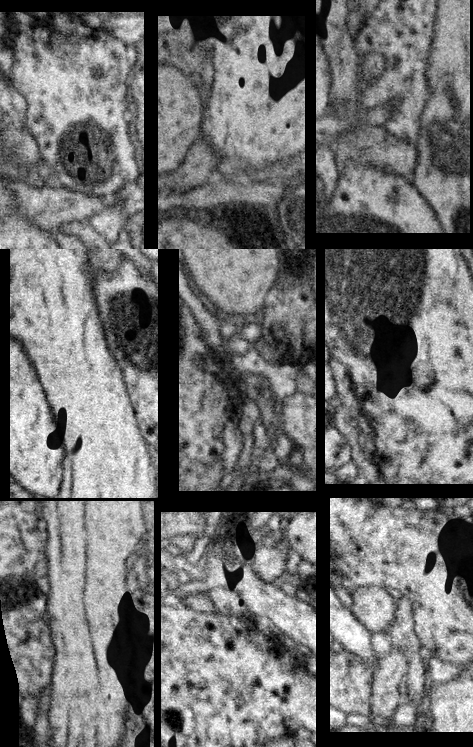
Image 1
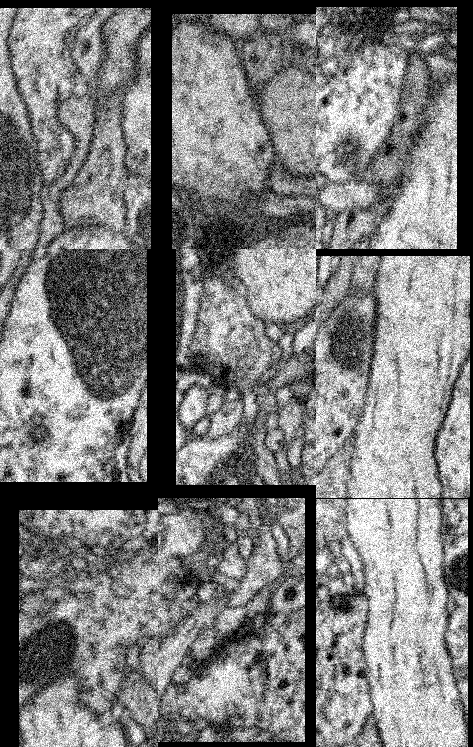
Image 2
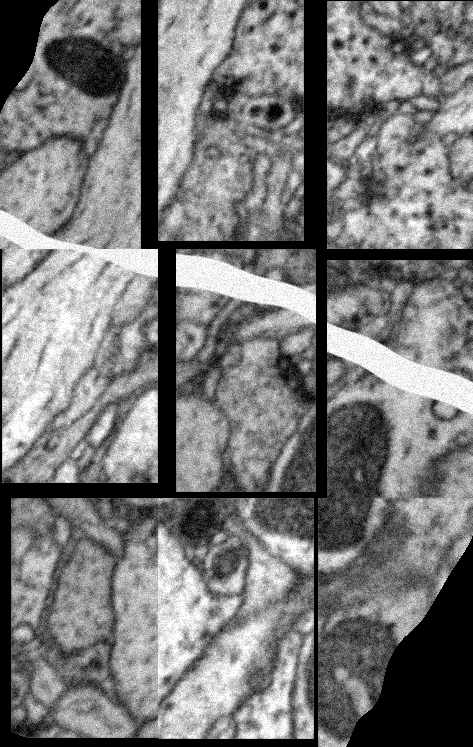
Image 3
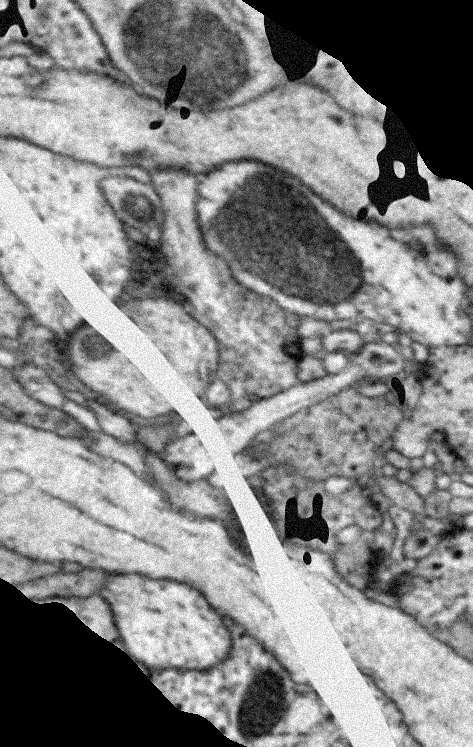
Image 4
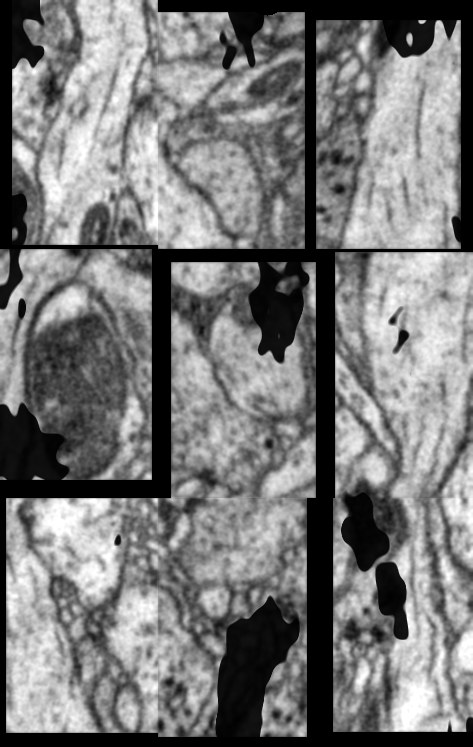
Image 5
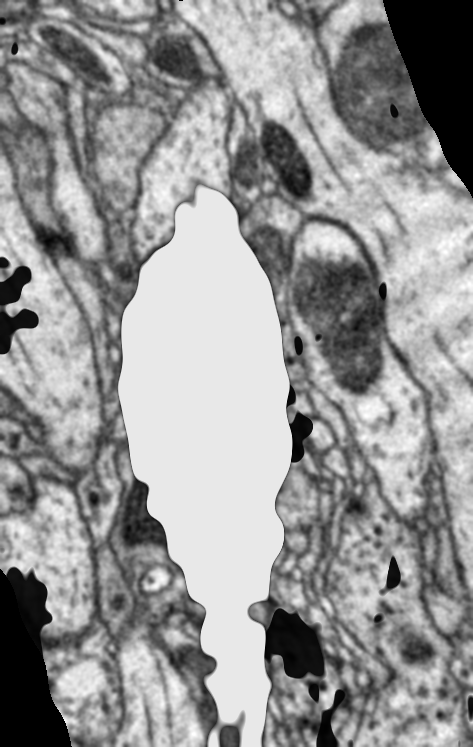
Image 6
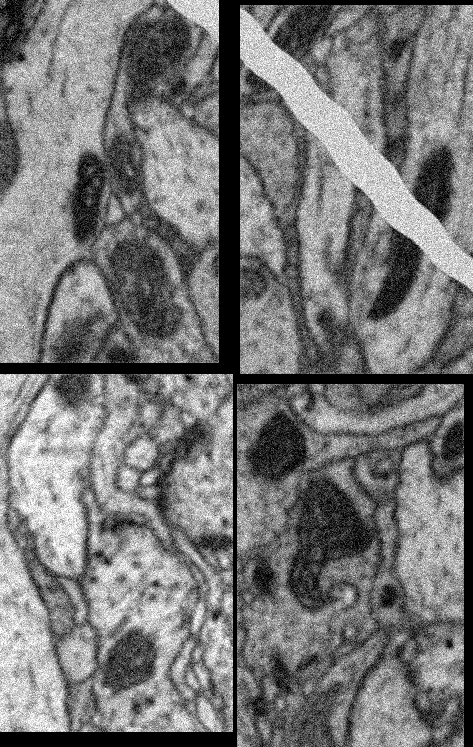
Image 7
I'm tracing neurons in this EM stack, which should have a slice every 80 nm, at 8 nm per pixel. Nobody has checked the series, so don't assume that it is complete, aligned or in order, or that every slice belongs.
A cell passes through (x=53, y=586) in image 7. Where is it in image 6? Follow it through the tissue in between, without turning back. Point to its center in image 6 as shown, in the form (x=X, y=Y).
(x=447, y=579)

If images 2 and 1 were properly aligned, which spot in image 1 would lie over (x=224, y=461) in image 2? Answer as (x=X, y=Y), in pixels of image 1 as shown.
(x=309, y=453)

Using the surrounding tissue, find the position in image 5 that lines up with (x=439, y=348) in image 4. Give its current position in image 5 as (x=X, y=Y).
(x=123, y=576)

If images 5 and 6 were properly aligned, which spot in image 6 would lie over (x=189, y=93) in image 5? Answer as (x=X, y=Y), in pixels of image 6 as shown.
(x=126, y=54)

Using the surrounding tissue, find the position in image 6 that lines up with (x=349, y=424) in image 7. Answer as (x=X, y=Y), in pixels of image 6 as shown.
(x=112, y=438)

